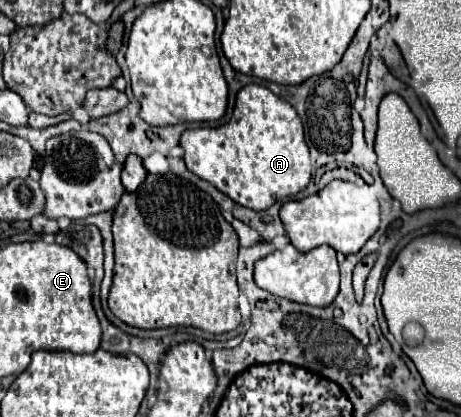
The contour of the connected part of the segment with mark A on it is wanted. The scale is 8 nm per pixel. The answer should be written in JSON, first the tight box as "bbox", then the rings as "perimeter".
{"bbox":[181,84,311,210],"perimeter":[[[247,84],[237,94],[237,104],[233,110],[233,116],[229,124],[217,126],[217,128],[195,128],[185,130],[181,136],[181,146],[185,150],[185,164],[187,168],[213,184],[217,190],[225,192],[233,202],[253,208],[253,210],[265,210],[273,206],[277,200],[295,196],[297,192],[305,190],[311,182],[311,162],[309,162],[309,148],[305,144],[301,118],[293,110],[289,102],[275,96],[271,90],[259,86],[259,84]]]}

